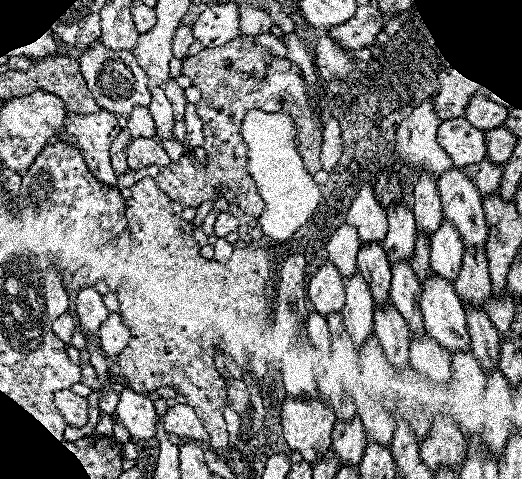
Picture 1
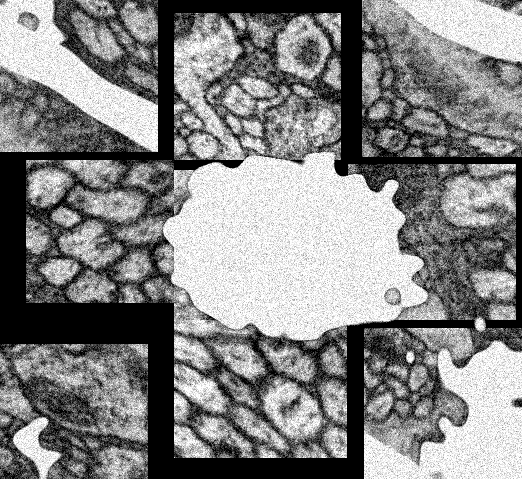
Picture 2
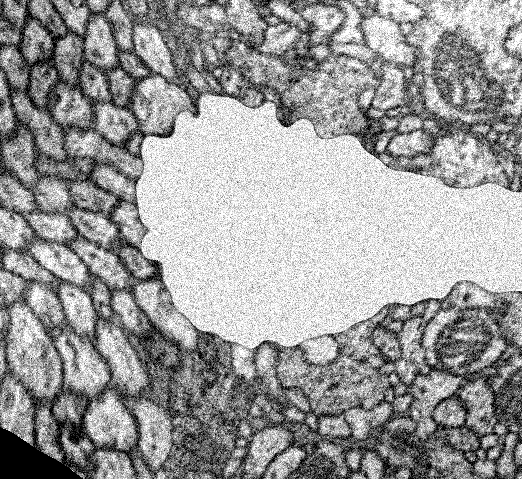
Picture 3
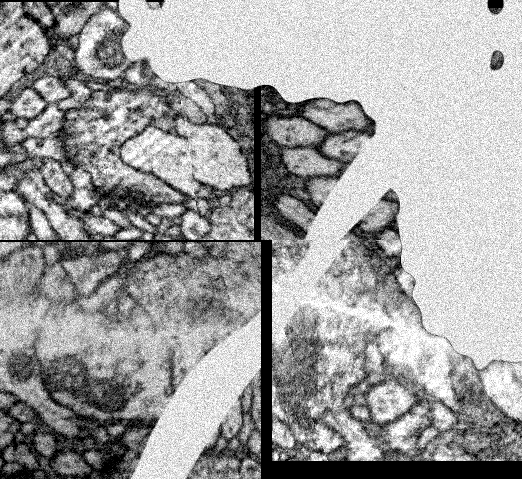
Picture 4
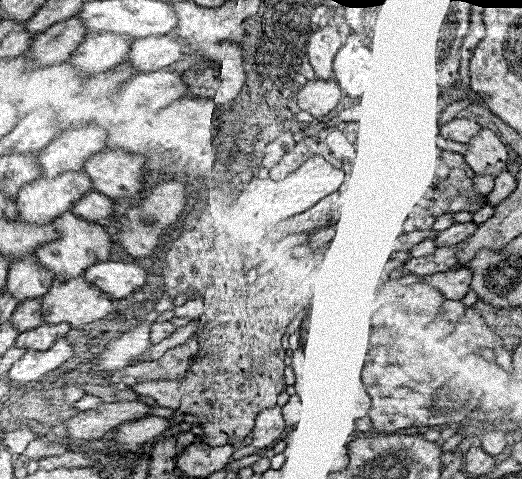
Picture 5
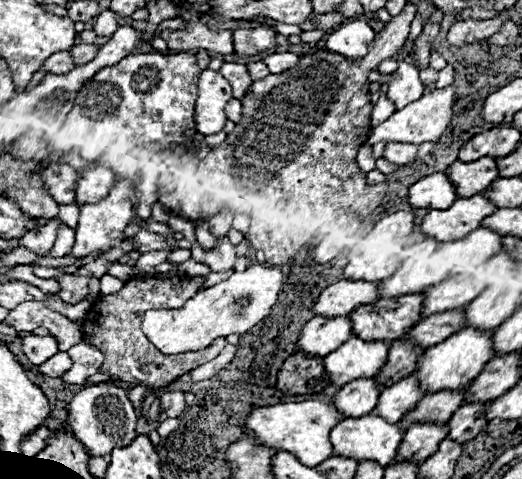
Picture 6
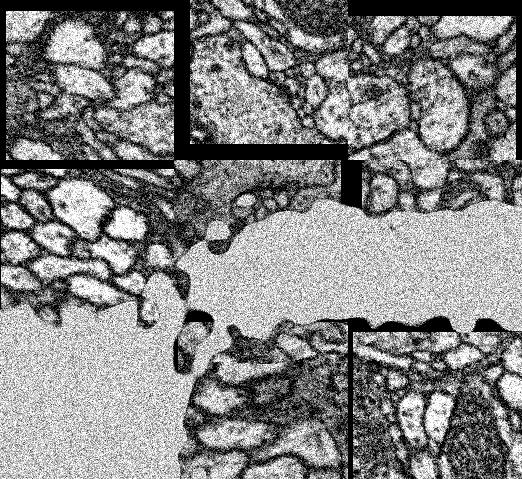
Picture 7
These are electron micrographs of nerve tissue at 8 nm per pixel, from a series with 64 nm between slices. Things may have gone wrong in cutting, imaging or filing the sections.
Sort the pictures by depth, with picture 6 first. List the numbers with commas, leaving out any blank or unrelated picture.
6, 4, 2, 5, 1, 7, 3

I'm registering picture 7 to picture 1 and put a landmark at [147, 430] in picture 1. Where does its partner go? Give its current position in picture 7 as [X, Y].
[143, 51]

